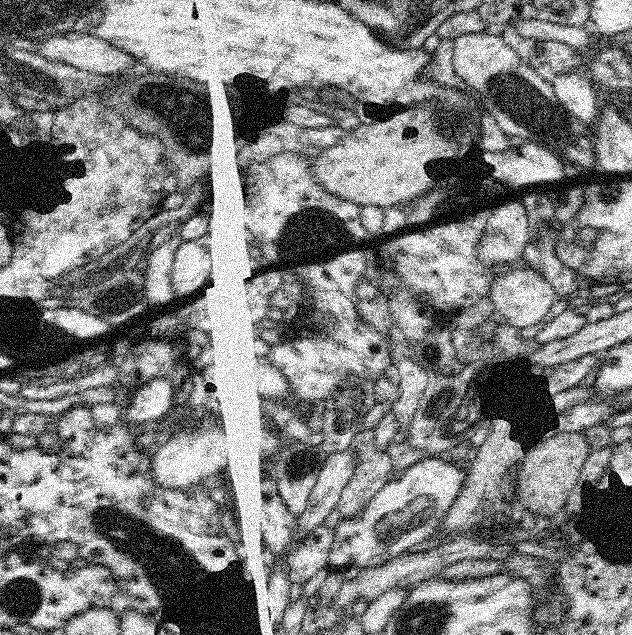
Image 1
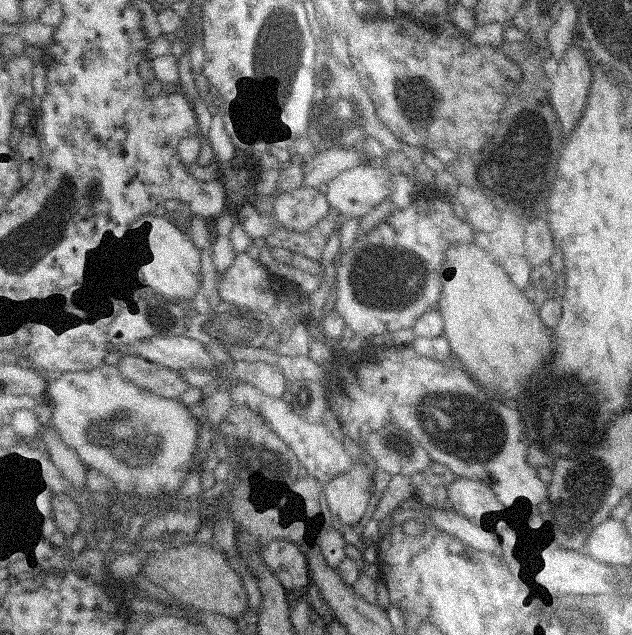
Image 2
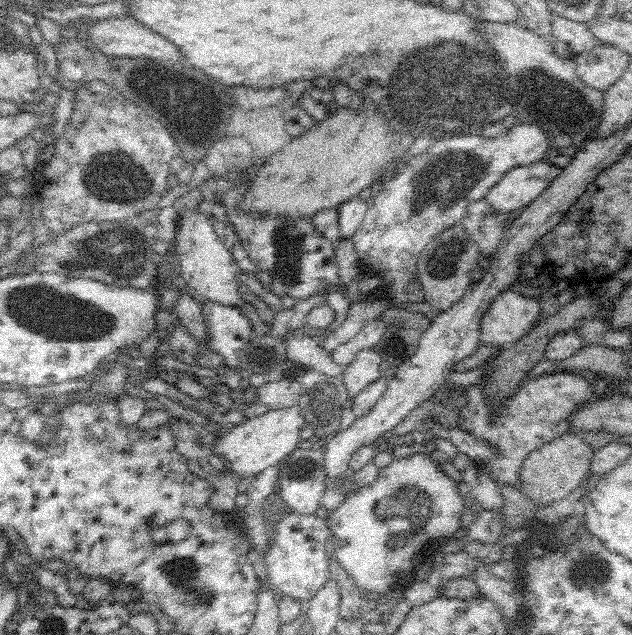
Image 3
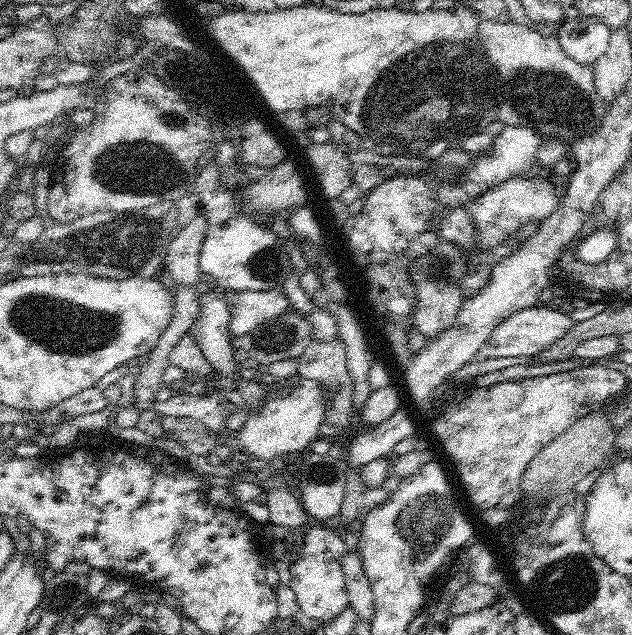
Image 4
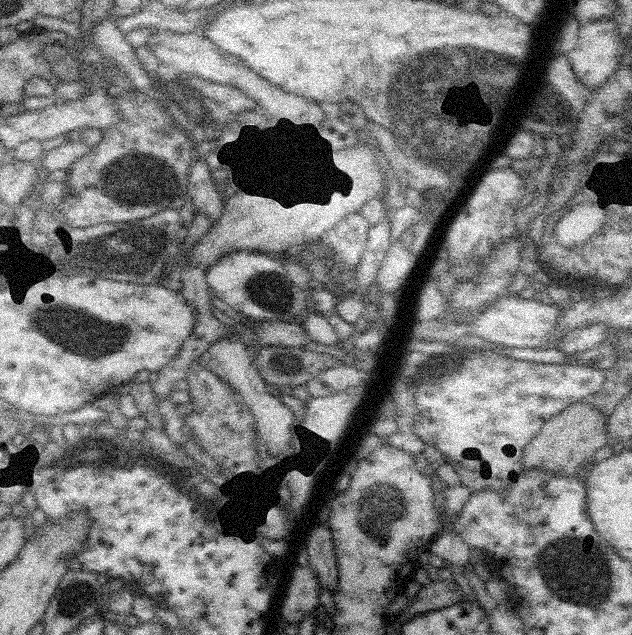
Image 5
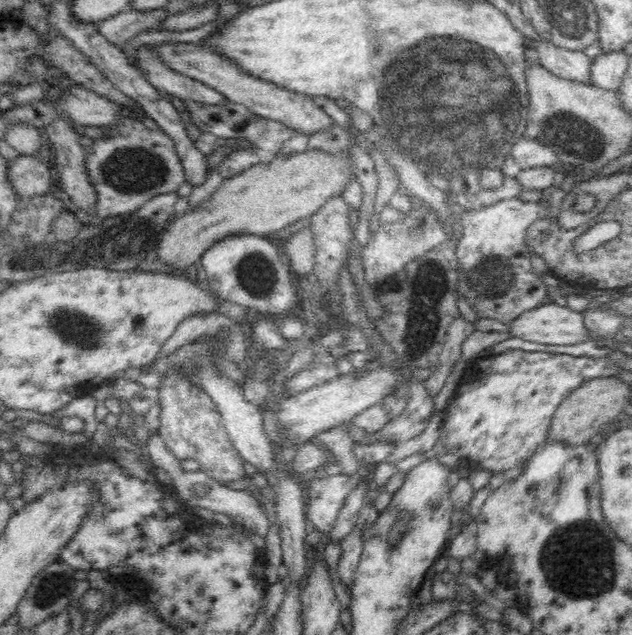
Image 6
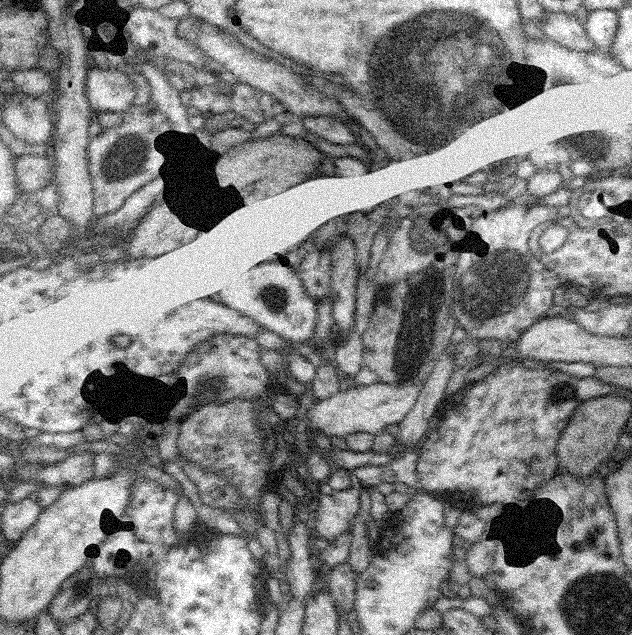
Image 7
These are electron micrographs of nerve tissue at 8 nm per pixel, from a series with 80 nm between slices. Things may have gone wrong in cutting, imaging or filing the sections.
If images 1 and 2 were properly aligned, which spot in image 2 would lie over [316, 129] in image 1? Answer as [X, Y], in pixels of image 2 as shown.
[523, 260]

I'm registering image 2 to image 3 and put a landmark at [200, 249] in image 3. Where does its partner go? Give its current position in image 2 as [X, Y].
[375, 188]

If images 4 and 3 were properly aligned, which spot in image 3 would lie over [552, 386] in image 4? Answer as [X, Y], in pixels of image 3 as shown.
[535, 389]

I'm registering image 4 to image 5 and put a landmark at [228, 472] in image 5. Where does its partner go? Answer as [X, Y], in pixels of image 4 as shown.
[214, 455]

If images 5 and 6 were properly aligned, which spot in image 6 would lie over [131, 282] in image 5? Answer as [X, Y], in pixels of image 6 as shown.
[131, 272]

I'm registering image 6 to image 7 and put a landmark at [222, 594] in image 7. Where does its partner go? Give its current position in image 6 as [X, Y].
[219, 583]

